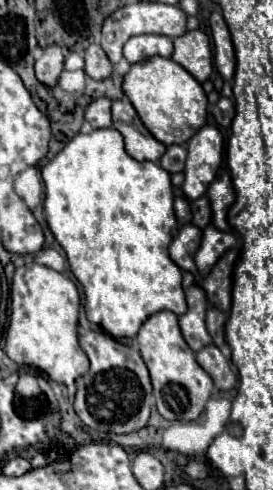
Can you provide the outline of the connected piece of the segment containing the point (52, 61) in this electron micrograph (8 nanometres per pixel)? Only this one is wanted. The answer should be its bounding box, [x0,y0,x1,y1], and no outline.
[34,44,64,88]

